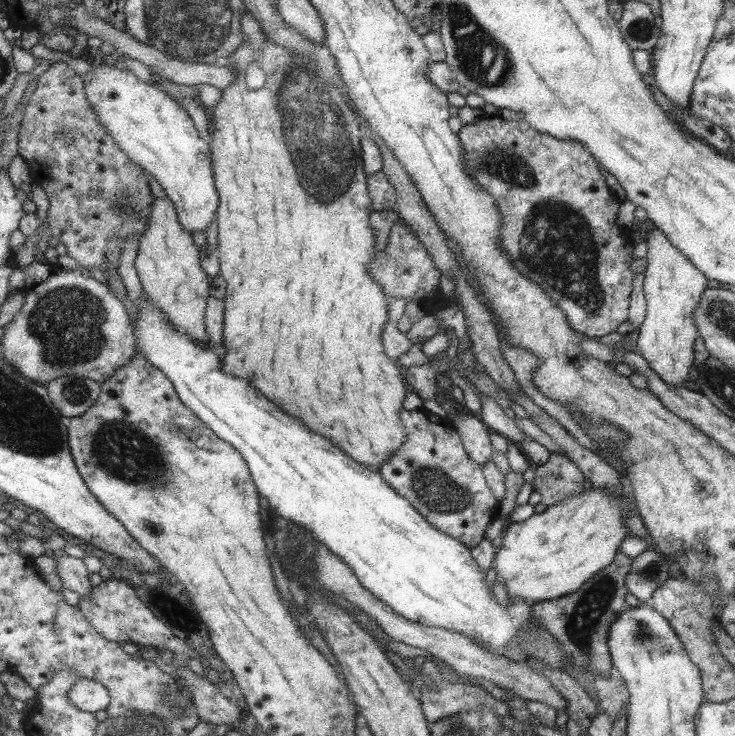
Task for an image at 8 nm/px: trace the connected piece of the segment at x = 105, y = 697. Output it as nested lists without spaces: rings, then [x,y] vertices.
[[[81,679],[68,692],[69,702],[79,710],[89,713],[108,708],[111,696],[108,689],[93,680]]]

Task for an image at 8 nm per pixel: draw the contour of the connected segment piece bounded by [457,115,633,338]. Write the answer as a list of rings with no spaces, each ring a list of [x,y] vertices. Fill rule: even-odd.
[[[485,116],[484,118],[481,118],[477,120],[477,122],[473,122],[473,124],[467,124],[463,125],[463,128],[459,130],[457,133],[457,139],[459,139],[459,142],[461,142],[461,157],[463,157],[463,165],[465,165],[465,171],[467,171],[467,174],[471,175],[491,197],[493,197],[493,201],[495,201],[495,205],[497,205],[497,209],[499,209],[499,230],[497,230],[497,247],[507,255],[507,259],[509,259],[509,263],[521,273],[521,275],[525,275],[527,279],[531,279],[533,283],[537,283],[549,297],[551,297],[551,301],[553,301],[554,306],[557,306],[560,308],[561,311],[564,312],[566,315],[566,322],[570,324],[570,328],[575,330],[577,334],[584,335],[585,337],[603,337],[605,335],[608,335],[608,338],[611,337],[616,333],[617,327],[625,322],[628,318],[628,310],[629,310],[629,302],[631,301],[631,292],[632,292],[632,283],[633,283],[633,272],[629,270],[629,262],[631,262],[631,252],[633,252],[633,246],[631,246],[631,240],[628,239],[628,231],[623,232],[623,228],[619,228],[617,224],[615,224],[615,216],[617,216],[617,208],[619,208],[619,200],[611,194],[611,190],[607,188],[607,184],[605,184],[605,178],[603,178],[603,174],[599,172],[599,168],[597,168],[597,164],[595,164],[595,160],[591,158],[591,154],[585,150],[585,146],[583,144],[579,144],[579,141],[574,139],[556,139],[553,138],[552,135],[549,134],[541,134],[538,133],[537,130],[533,130],[533,127],[529,126],[529,124],[521,119],[518,120],[509,120],[509,119],[503,119],[501,116]]]

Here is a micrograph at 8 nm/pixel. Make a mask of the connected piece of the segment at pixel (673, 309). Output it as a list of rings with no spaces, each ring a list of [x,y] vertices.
[[[655,226],[647,231],[646,267],[642,282],[646,311],[638,328],[636,351],[648,368],[669,387],[683,387],[693,364],[693,342],[697,338],[694,314],[708,279]]]

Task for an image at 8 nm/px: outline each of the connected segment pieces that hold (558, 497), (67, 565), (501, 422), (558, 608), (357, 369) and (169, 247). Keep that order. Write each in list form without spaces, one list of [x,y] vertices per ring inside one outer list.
[[[551,453],[545,463],[532,468],[532,490],[541,495],[540,503],[547,507],[584,490],[584,475],[576,464],[564,456]]]
[[[69,555],[61,556],[55,559],[55,571],[59,575],[62,586],[73,591],[84,600],[90,596],[92,586],[89,583],[89,572],[81,559]]]
[[[481,387],[475,388],[481,398],[481,413],[477,415],[478,419],[490,430],[515,444],[519,444],[525,439],[525,434],[515,425],[514,420],[507,417],[495,400],[487,395],[481,394]]]
[[[617,550],[612,564],[585,581],[576,593],[546,602],[533,603],[531,607],[533,624],[537,622],[537,628],[547,630],[547,634],[553,638],[553,642],[559,646],[559,650],[565,656],[567,668],[571,670],[569,676],[580,684],[595,705],[597,705],[597,693],[591,689],[591,683],[587,683],[585,676],[587,674],[609,676],[613,671],[611,655],[608,653],[608,631],[617,616],[630,608],[623,600],[623,594],[628,592],[623,586],[623,578],[630,568],[631,558]]]
[[[245,36],[241,46],[237,47],[222,63],[235,72],[233,83],[221,89],[219,103],[206,111],[209,124],[211,143],[208,146],[213,156],[213,178],[216,182],[216,192],[219,204],[216,208],[217,247],[214,258],[219,260],[218,274],[225,281],[224,300],[224,354],[221,356],[221,367],[226,374],[249,378],[253,386],[259,386],[265,398],[273,398],[281,410],[289,410],[289,414],[297,414],[297,418],[305,418],[317,434],[325,434],[325,438],[333,438],[345,454],[353,454],[355,462],[361,463],[373,470],[380,470],[384,462],[405,440],[405,428],[401,426],[401,402],[407,393],[399,368],[389,360],[384,352],[382,342],[382,327],[387,321],[385,310],[385,294],[381,286],[373,281],[367,273],[367,264],[375,258],[373,247],[373,230],[369,228],[367,214],[371,212],[368,197],[367,176],[361,156],[361,132],[354,114],[345,105],[341,93],[327,81],[317,77],[317,67],[309,61],[307,55],[295,54],[275,44],[269,37],[261,43],[261,49],[253,49]]]
[[[153,198],[145,231],[139,235],[137,254],[133,258],[139,282],[149,301],[160,308],[166,322],[176,328],[176,332],[187,334],[192,340],[207,346],[203,310],[206,310],[205,298],[210,295],[211,287],[199,266],[197,249],[189,232],[185,232],[181,226],[171,199]]]

